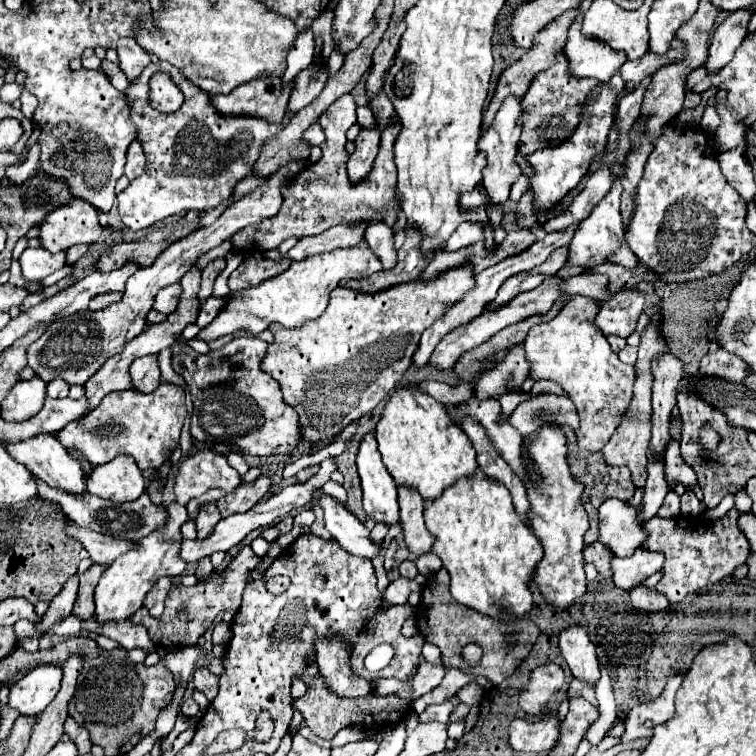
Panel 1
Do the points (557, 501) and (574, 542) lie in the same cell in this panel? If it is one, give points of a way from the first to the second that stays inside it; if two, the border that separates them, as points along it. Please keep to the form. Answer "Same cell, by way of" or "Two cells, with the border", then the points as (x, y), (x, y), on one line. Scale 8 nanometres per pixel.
Same cell, by way of (563, 521)

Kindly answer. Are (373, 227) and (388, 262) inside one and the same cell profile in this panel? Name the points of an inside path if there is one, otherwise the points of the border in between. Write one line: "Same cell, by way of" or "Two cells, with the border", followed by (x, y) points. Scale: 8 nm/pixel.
Same cell, by way of (386, 243)

